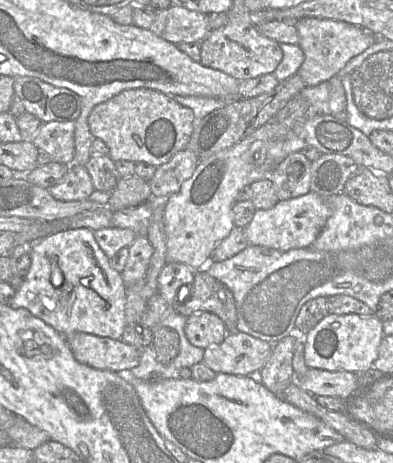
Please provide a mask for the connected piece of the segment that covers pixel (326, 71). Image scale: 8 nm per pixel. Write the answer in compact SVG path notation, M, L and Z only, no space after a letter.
M306 17L295 22L299 35L298 45L304 53L304 61L297 75L305 82L306 87L316 86L334 77L355 56L373 45L377 36L370 31L334 19Z

